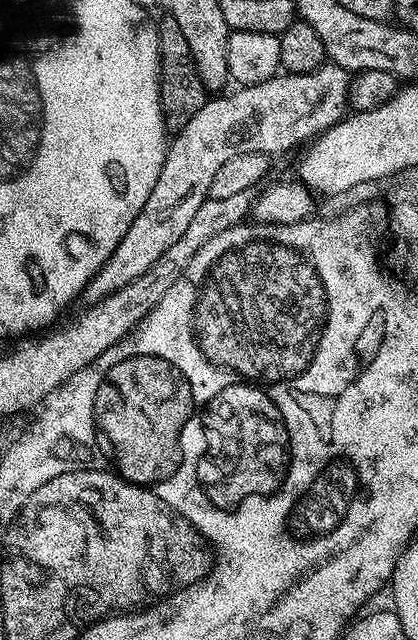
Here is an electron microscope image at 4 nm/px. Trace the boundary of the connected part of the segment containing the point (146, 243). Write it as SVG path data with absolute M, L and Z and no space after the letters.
M326 61L310 73L278 73L258 85L237 86L232 89L236 91L229 90L205 101L202 109L186 121L184 128L171 136L164 152L162 173L158 173L158 181L154 181L154 189L150 197L146 197L142 213L134 217L130 229L126 229L126 237L122 237L106 265L102 265L100 272L88 282L87 290L101 299L142 277L142 273L146 273L146 269L150 269L150 265L182 237L190 225L190 217L194 217L209 198L214 173L218 173L230 157L255 151L275 157L295 147L303 148L339 123L349 106L349 80L349 72Z

